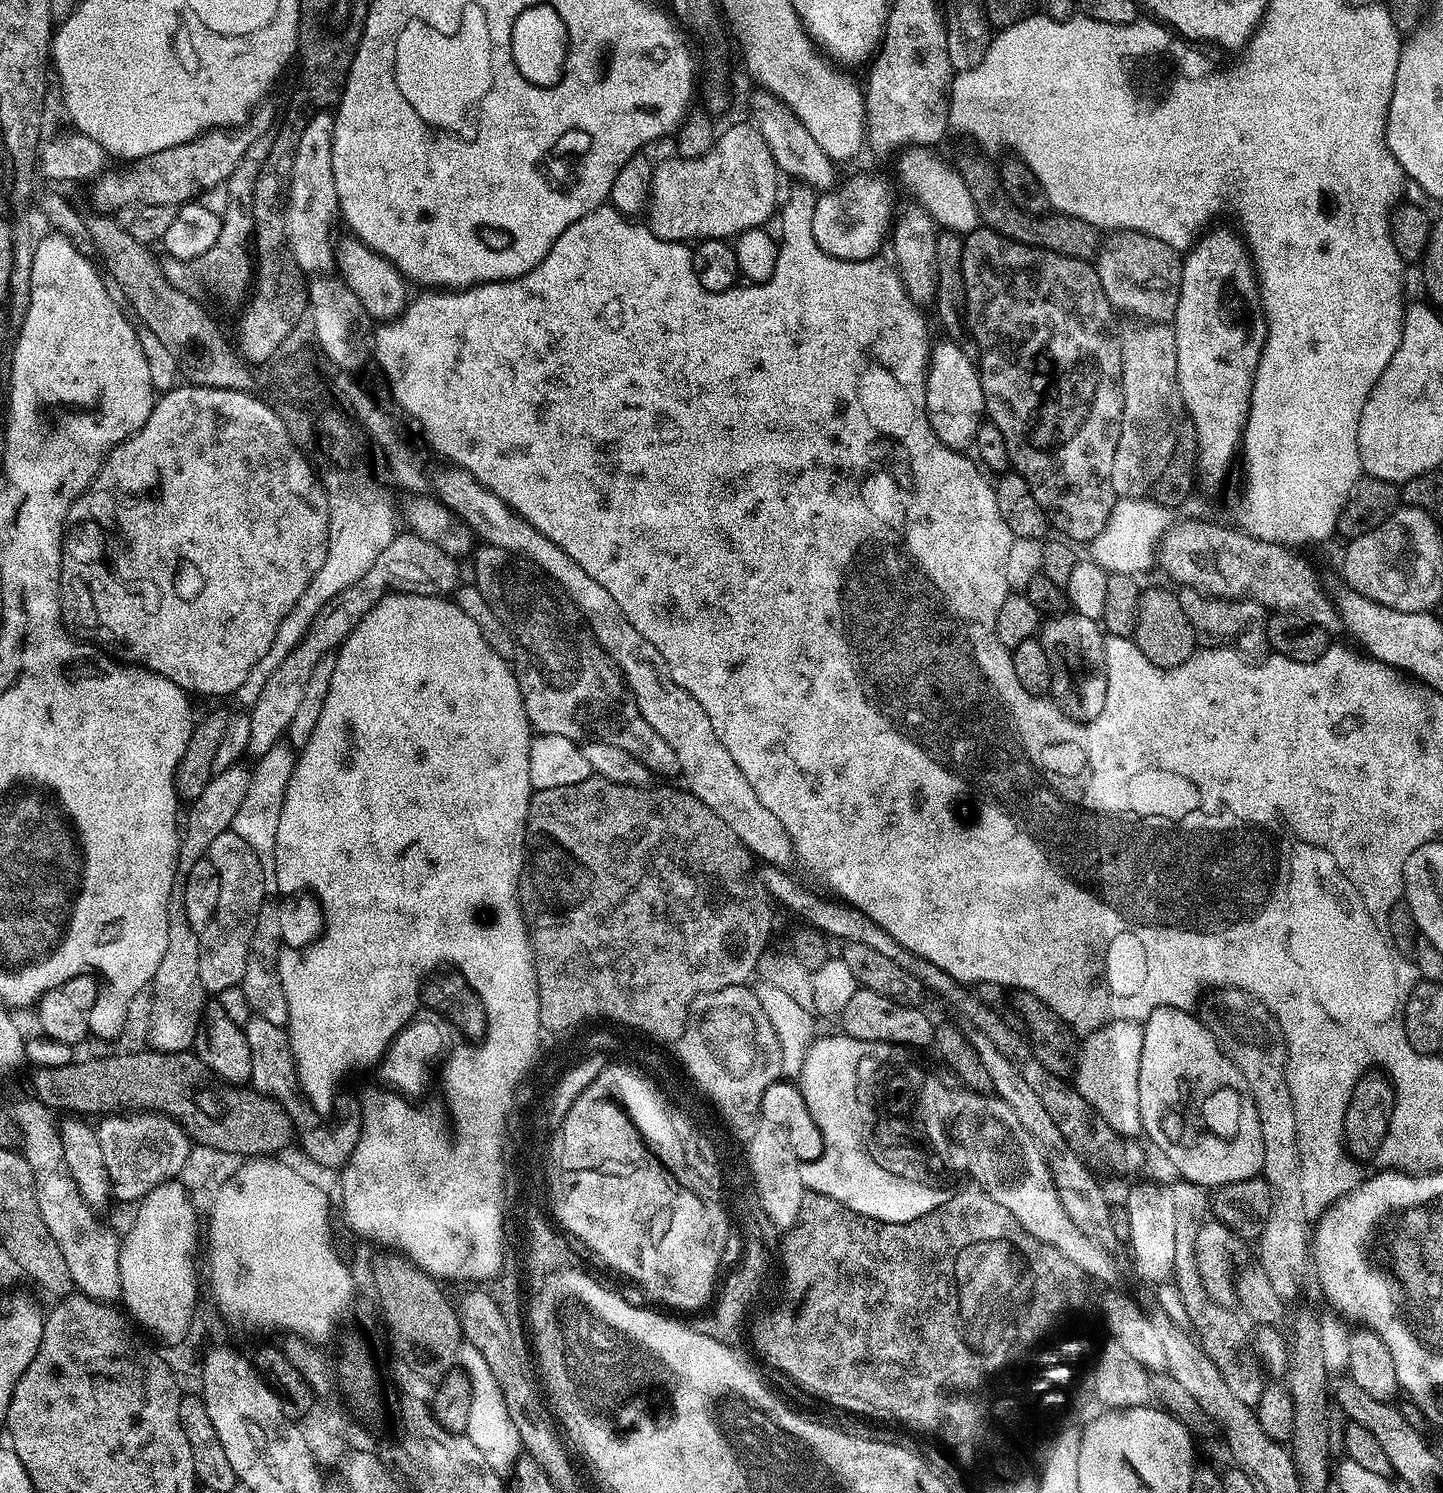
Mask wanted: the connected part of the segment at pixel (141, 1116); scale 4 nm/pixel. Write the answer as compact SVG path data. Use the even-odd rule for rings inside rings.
M129 1111L127 1114L108 1114L101 1120L104 1121L98 1124L96 1133L98 1142L102 1142L102 1162L108 1171L108 1180L112 1184L112 1196L115 1199L139 1202L147 1192L179 1177L183 1172L188 1156L184 1136L176 1125L168 1123L168 1120L157 1119L157 1112Z

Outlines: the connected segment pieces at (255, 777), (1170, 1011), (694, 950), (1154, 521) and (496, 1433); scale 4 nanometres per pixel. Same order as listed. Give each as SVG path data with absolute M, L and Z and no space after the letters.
M286 738L279 740L266 754L260 756L255 761L256 766L252 766L249 771L250 783L242 804L232 819L231 829L250 843L251 849L262 864L264 881L268 884L275 881L274 850L277 844L278 823L281 818L282 802L285 801L286 786L289 784L290 774L293 773L293 766L296 765L296 758L297 753Z
M1162 1006L1148 1015L1143 1021L1144 1037L1142 1038L1142 1062L1138 1062L1138 1110L1142 1110L1143 1135L1149 1136L1156 1143L1156 1148L1176 1167L1176 1176L1189 1180L1191 1184L1201 1184L1209 1190L1215 1190L1223 1184L1242 1182L1244 1179L1259 1177L1264 1167L1264 1147L1262 1130L1254 1102L1248 1093L1242 1074L1236 1069L1235 1062L1220 1048L1218 1041L1212 1037L1210 1030L1200 1021L1199 1015L1182 1008Z
M593 774L593 775L591 775L591 776L587 776L587 777L586 777L586 779L584 779L584 780L583 780L583 781L582 781L582 782L574 782L574 786L554 786L554 787L553 787L553 788L551 788L551 789L550 789L550 790L536 790L536 791L533 791L533 793L532 793L532 801L531 801L531 802L529 802L529 803L528 803L528 825L527 825L527 826L526 826L526 830L525 830L525 831L524 831L524 850L525 850L525 853L526 853L526 863L525 863L525 865L524 865L524 870L523 870L523 872L521 872L521 874L520 874L520 911L521 911L521 912L523 912L523 914L524 914L524 923L525 923L525 924L527 924L527 925L528 925L528 942L529 942L529 944L531 944L531 945L532 945L532 960L533 960L533 961L534 961L534 963L535 963L535 964L536 964L536 989L537 989L537 990L539 990L539 991L540 991L540 993L541 993L541 1003L542 1003L542 1005L543 1005L543 1020L544 1020L544 1024L546 1024L546 1025L551 1025L551 1028L560 1028L560 1027L561 1027L561 1025L567 1025L567 1024L572 1024L572 1021L576 1021L576 1020L580 1020L580 1017L584 1017L584 1016L588 1016L588 1015L589 1015L589 1014L591 1014L591 1013L596 1013L596 1012L598 1012L598 1013L608 1013L608 1016L616 1016L616 1017L619 1017L619 1018L620 1018L620 1020L626 1020L626 1021L627 1021L627 1022L629 1022L629 1023L630 1023L630 1024L636 1024L636 1025L640 1025L640 1026L641 1026L641 1028L647 1028L647 1030L648 1030L648 1031L651 1031L651 1032L656 1032L656 1035L659 1035L659 1036L665 1036L665 1037L672 1037L672 1036L676 1036L676 1033L677 1033L677 1032L680 1032L680 1021L682 1021L682 1020L683 1020L683 1016L684 1016L684 1004L686 1004L686 1003L688 1003L688 1001L689 1001L689 1000L691 1000L691 999L694 999L694 997L695 997L695 996L700 996L700 995L701 995L701 993L703 993L703 992L713 992L713 991L714 991L714 990L718 990L718 989L719 989L719 988L725 988L725 987L726 987L726 986L734 986L734 985L735 985L735 984L743 984L743 985L747 985L747 984L748 984L748 983L749 983L749 981L748 981L748 979L750 979L750 978L751 978L751 976L754 976L754 973L755 973L755 972L756 972L756 967L757 967L757 966L758 966L758 958L759 958L759 957L760 957L760 955L761 955L761 954L762 954L762 953L763 953L763 952L764 952L764 951L766 951L766 949L767 949L767 948L768 948L768 947L769 947L769 944L768 944L768 939L770 939L770 938L771 938L771 936L772 936L772 904L773 904L773 901L772 901L772 900L771 900L771 899L770 899L770 896L769 896L769 900L770 900L770 901L768 901L768 896L767 896L767 894L766 894L766 893L764 893L764 888L763 888L763 886L762 886L762 885L760 885L760 880L759 880L759 878L758 878L758 877L756 877L756 864L757 864L757 861L756 861L756 860L755 860L755 859L754 859L754 856L753 856L753 854L752 854L752 853L751 853L751 852L749 852L749 851L748 851L748 848L747 848L747 847L746 847L746 845L745 845L745 844L744 844L744 843L742 843L742 842L741 842L741 841L740 841L740 839L739 839L739 838L738 838L738 834L734 834L734 830L730 830L730 826L726 826L726 822L722 822L722 818L718 818L718 814L714 814L714 810L710 810L710 806L706 806L706 805L705 805L705 804L703 804L703 802L701 802L701 801L700 801L700 800L699 800L699 799L698 799L698 798L694 798L694 794L693 794L693 793L692 793L692 792L689 792L689 791L687 791L687 790L685 790L685 789L684 789L684 788L683 788L683 787L680 787L680 786L677 786L677 788L652 788L652 787L653 787L653 786L643 786L643 787L636 787L636 786L634 786L634 785L630 785L630 784L619 784L619 783L618 783L618 782L612 782L612 781L610 781L610 780L607 780L607 779L606 779L606 778L602 778L602 777L601 777L601 776L598 776L598 775L595 775L595 774Z
M1126 496L1117 499L1116 504L1112 507L1110 518L1100 527L1099 532L1090 541L1090 547L1092 547L1090 559L1098 566L1102 566L1104 571L1109 574L1114 572L1130 574L1131 576L1141 574L1140 572L1146 571L1151 564L1154 564L1154 551L1158 539L1163 535L1166 526L1166 523L1164 524L1164 516L1166 516L1166 509L1151 498Z
M469 1347L462 1356L462 1367L468 1373L472 1383L472 1401L470 1402L470 1422L466 1435L478 1450L482 1450L482 1458L490 1462L490 1466L501 1474L508 1474L515 1469L522 1456L518 1431L510 1420L506 1410L506 1402L489 1363L483 1358L481 1350Z

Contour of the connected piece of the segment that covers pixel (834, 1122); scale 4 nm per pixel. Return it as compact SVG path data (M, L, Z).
M843 1034L823 1036L813 1040L812 1044L809 1045L798 1077L798 1083L800 1083L798 1084L798 1091L805 1099L806 1110L810 1112L810 1117L813 1118L818 1130L821 1131L822 1142L824 1143L822 1154L816 1161L801 1163L800 1177L807 1191L817 1196L834 1198L838 1202L842 1202L842 1206L882 1222L905 1224L914 1218L922 1218L922 1214L930 1214L930 1210L942 1206L942 1202L948 1200L947 1194L931 1189L925 1190L919 1188L917 1184L896 1179L896 1176L891 1176L887 1170L880 1169L879 1165L871 1160L870 1154L863 1148L863 1140L860 1139L862 1130L858 1128L860 1116L857 1113L861 1109L856 1097L856 1075L858 1064L866 1060L870 1051L869 1041L850 1038Z

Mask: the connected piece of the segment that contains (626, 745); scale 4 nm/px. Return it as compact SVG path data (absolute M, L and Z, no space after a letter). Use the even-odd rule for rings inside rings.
M484 544L475 549L475 560L476 588L482 590L482 598L490 602L490 610L498 614L502 626L506 626L516 643L514 671L533 729L540 734L562 734L562 738L570 738L577 742L610 742L610 746L619 746L626 750L626 754L634 754L638 762L646 765L649 773L656 775L657 772L660 776L675 777L680 767L674 750L670 750L658 730L654 730L654 726L650 726L650 722L642 718L636 701L632 699L632 693L628 691L616 665L609 660L600 643L592 637L592 631L571 600L536 565L518 554L507 552L493 544Z

